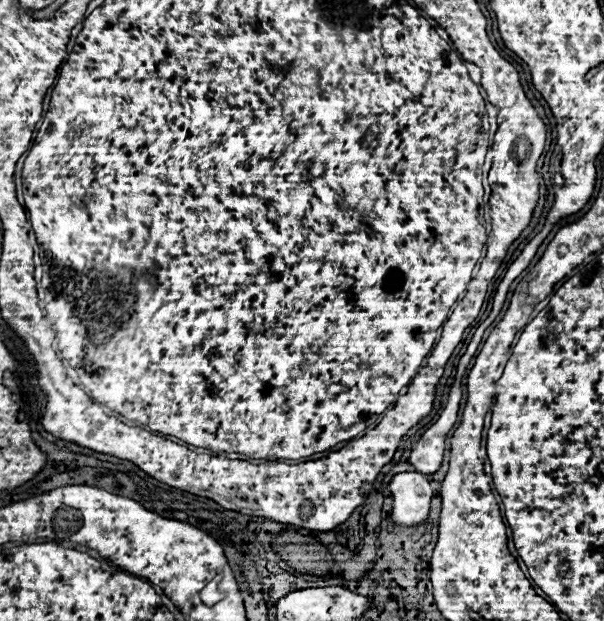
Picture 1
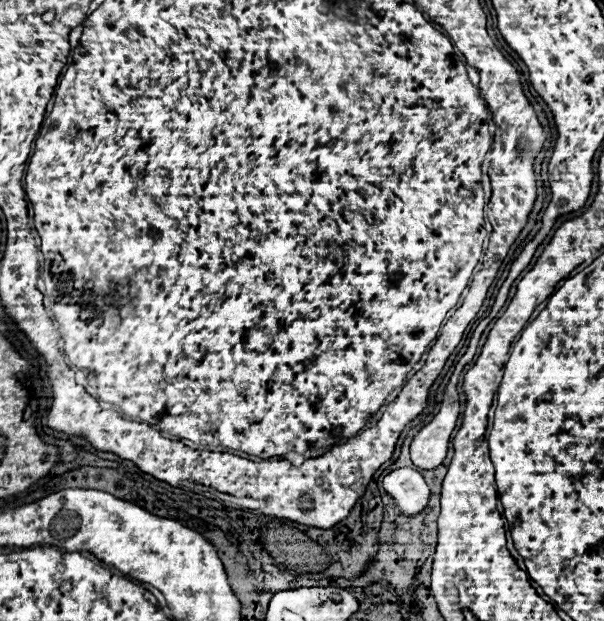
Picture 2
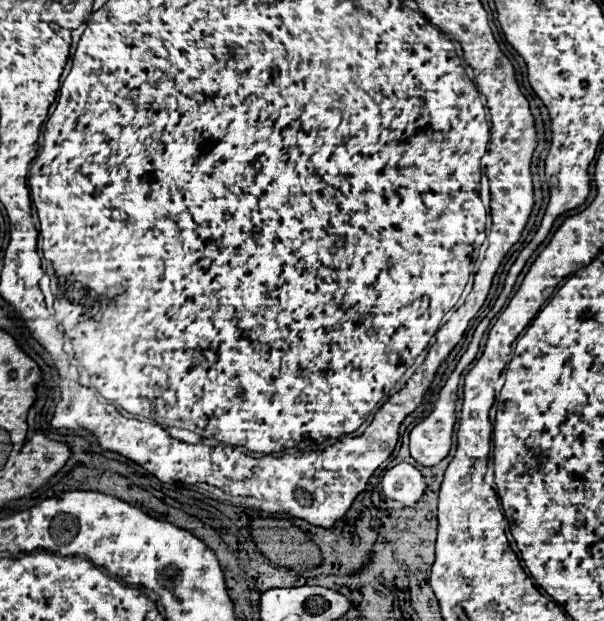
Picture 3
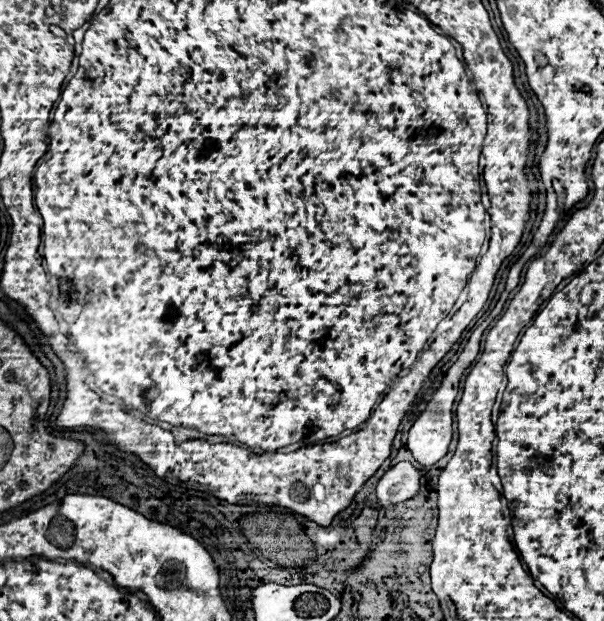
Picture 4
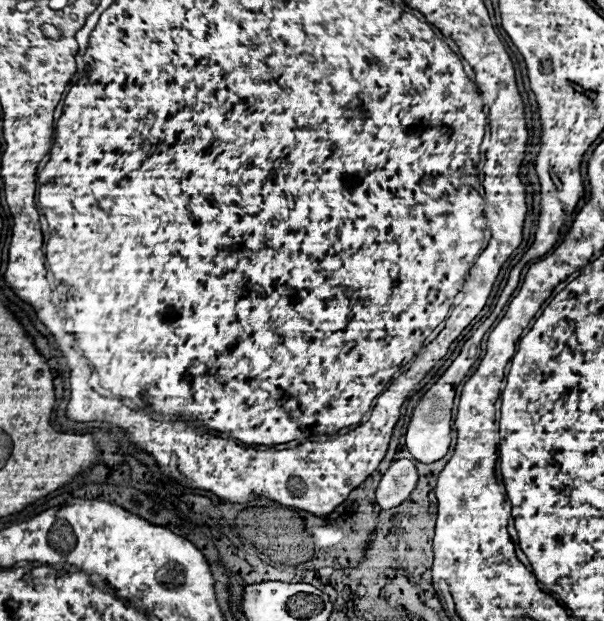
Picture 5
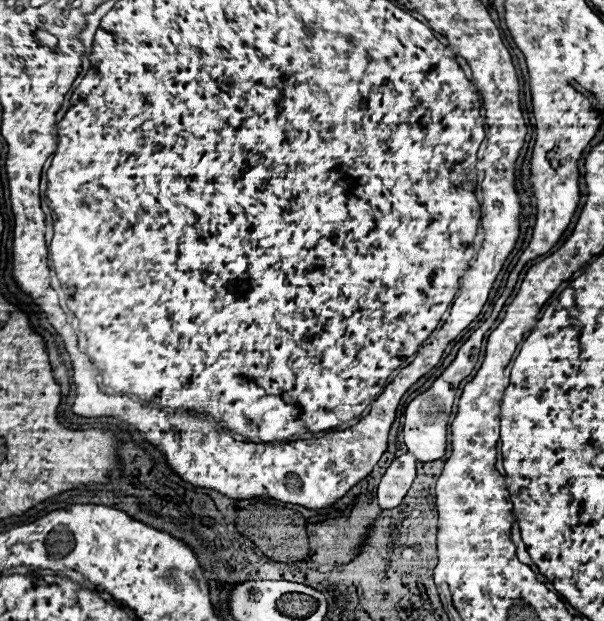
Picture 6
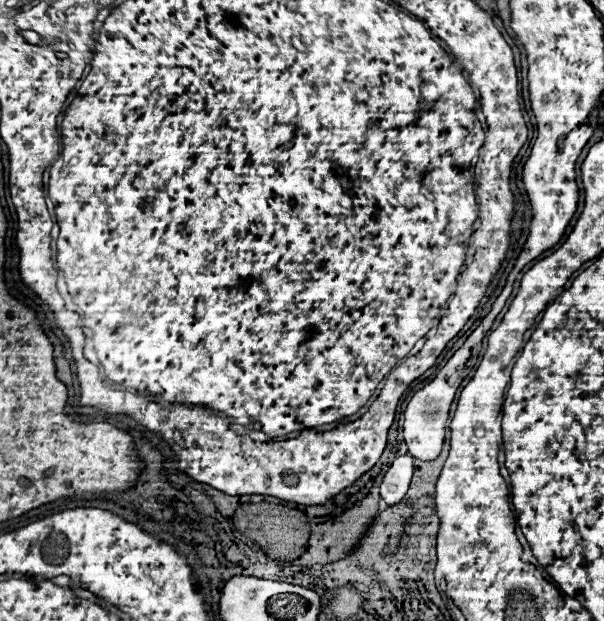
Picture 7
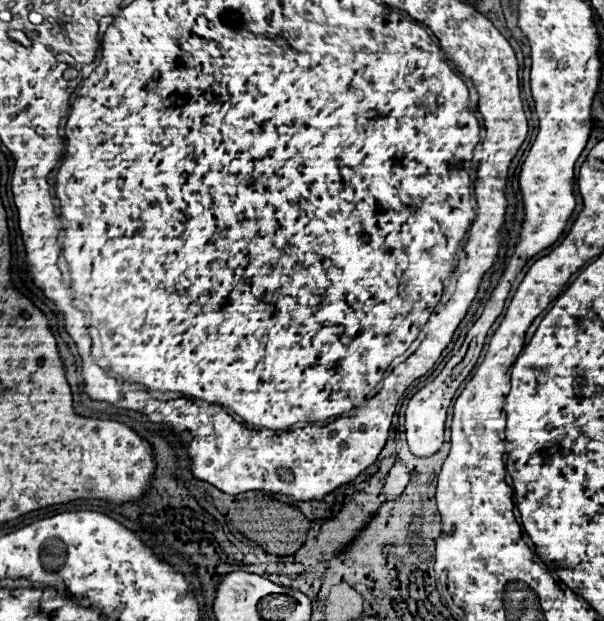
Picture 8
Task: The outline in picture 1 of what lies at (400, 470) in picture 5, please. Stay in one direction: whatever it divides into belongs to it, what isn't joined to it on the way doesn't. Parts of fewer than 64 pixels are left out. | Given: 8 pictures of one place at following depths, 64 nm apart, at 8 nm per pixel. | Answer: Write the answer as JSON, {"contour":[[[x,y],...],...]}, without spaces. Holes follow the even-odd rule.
{"contour":[[[402,472],[390,480],[394,506],[390,518],[394,524],[418,526],[428,520],[432,488],[426,476],[418,472]]]}

